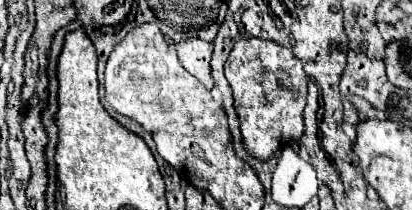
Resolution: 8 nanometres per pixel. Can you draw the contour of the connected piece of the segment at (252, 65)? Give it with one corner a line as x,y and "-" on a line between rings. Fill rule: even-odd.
243,38
235,42
235,48
225,62
225,76
233,88
235,110
249,154
267,160
285,144
301,138
309,76
305,74
301,60
297,60
289,48
271,40

